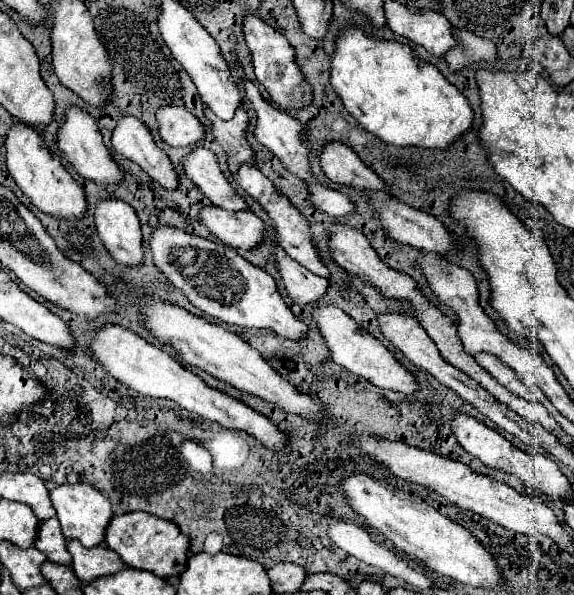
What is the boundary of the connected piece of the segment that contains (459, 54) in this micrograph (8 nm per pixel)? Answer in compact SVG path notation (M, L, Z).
M452 29L456 45L444 55L448 67L452 71L460 71L474 61L494 61L496 59L496 45L488 39L482 39L466 29Z

